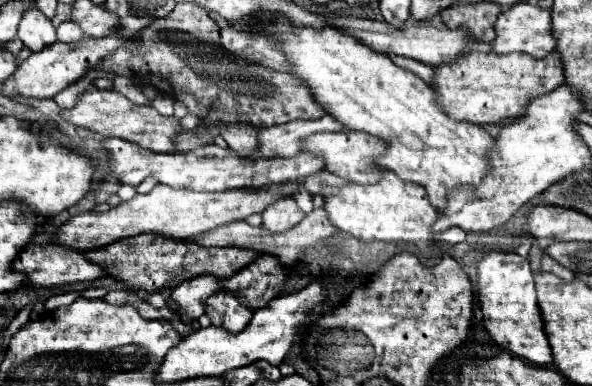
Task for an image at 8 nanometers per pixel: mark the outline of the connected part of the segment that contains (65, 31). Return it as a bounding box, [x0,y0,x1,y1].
[58,20,84,40]

